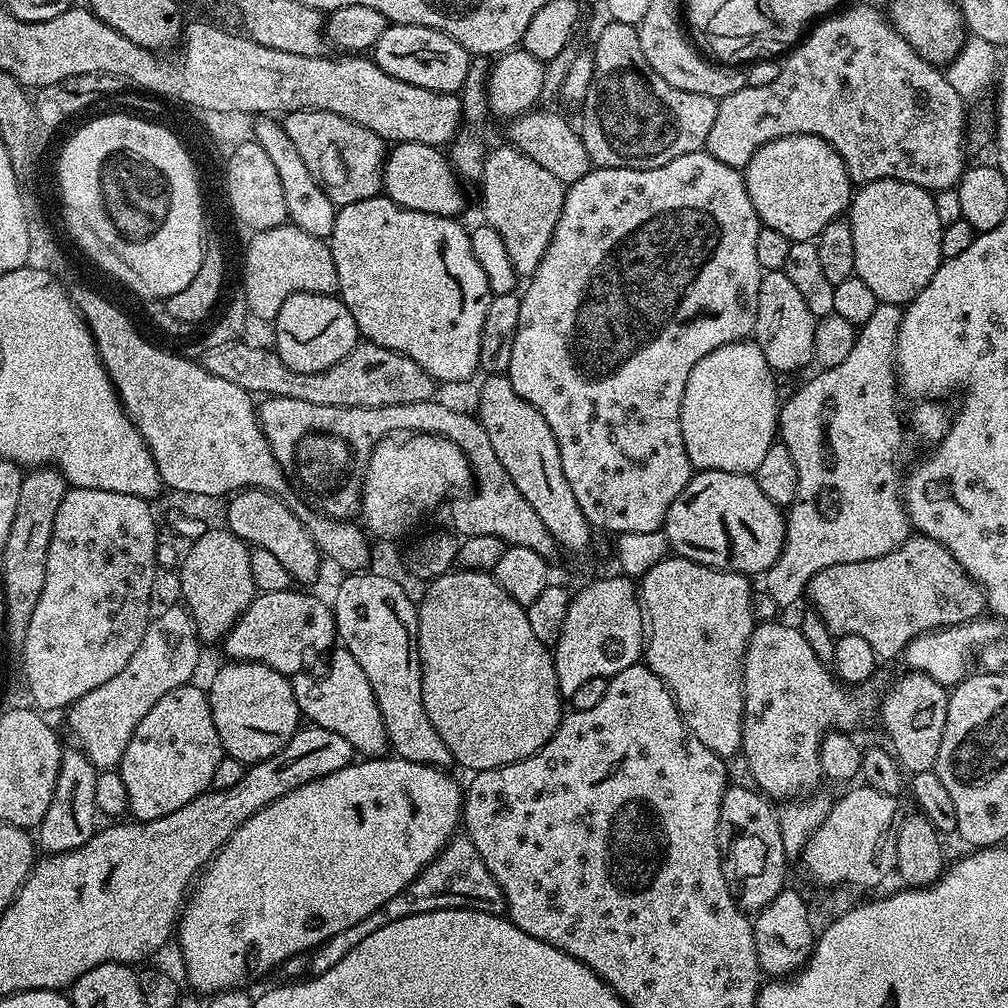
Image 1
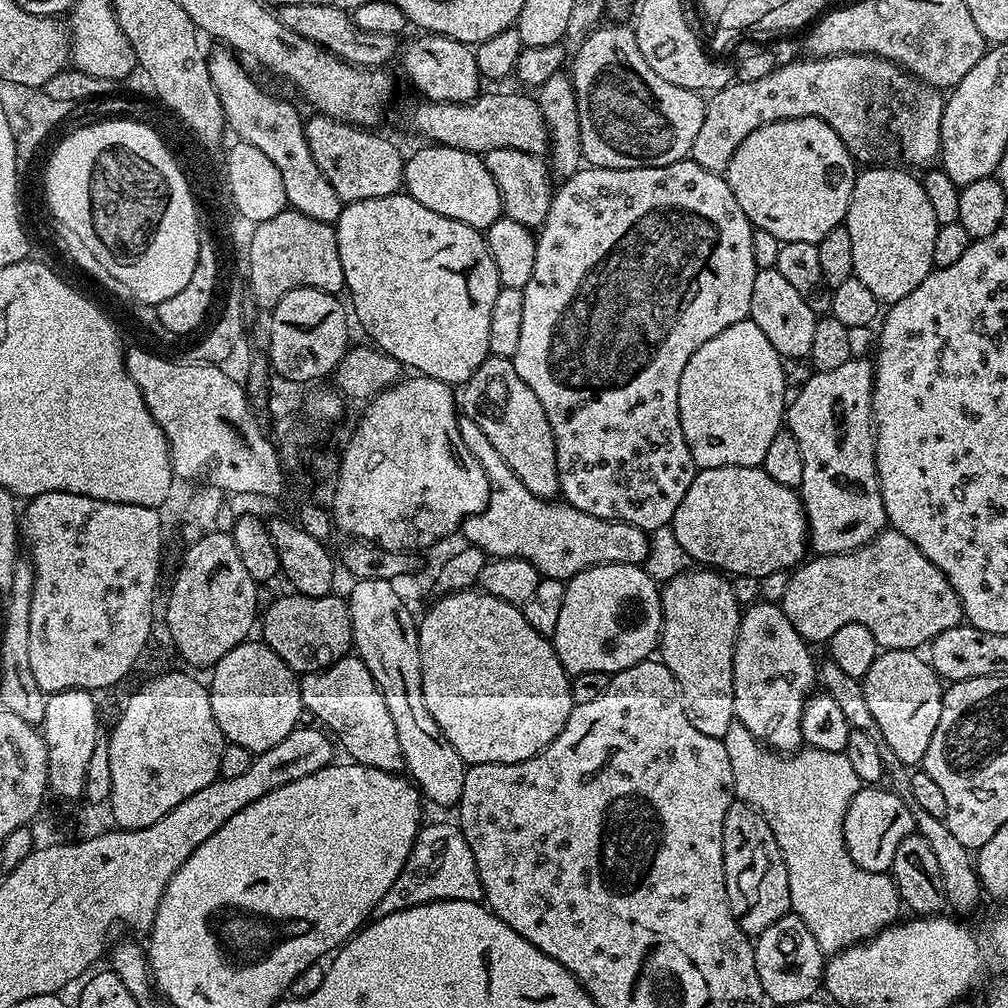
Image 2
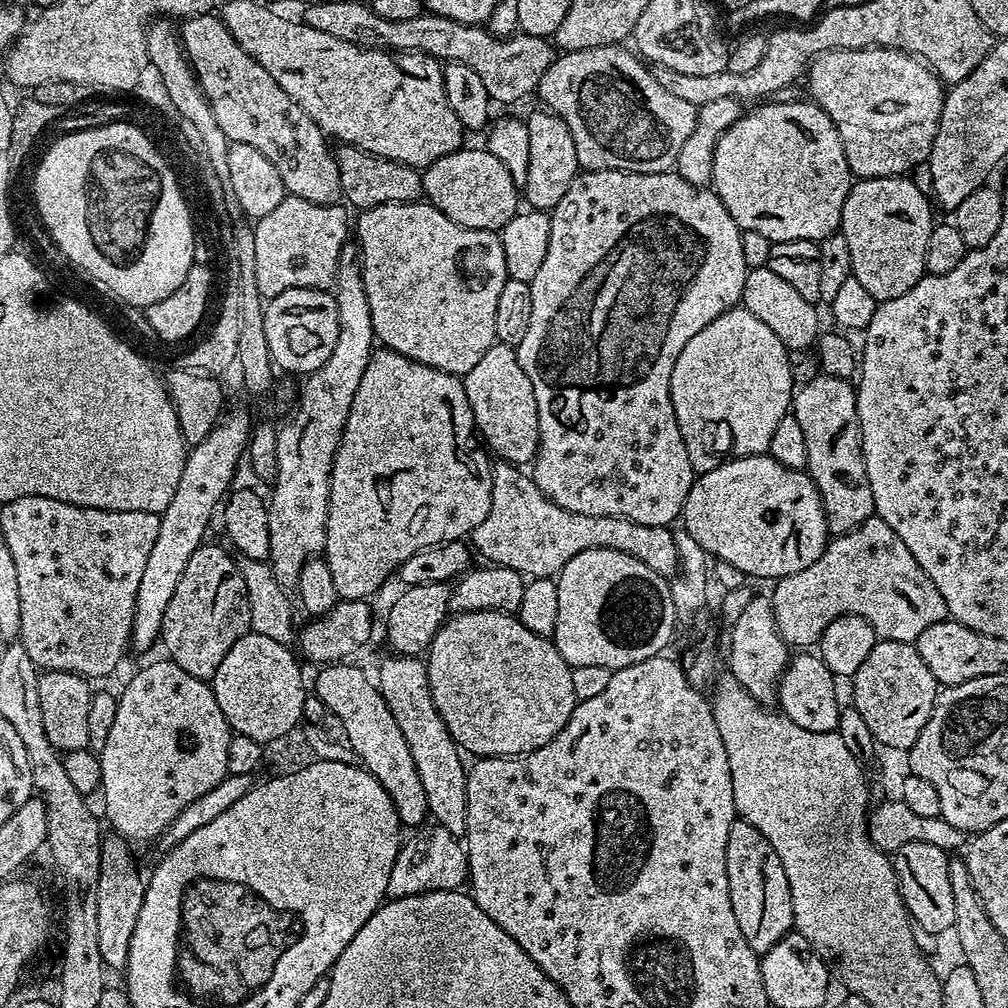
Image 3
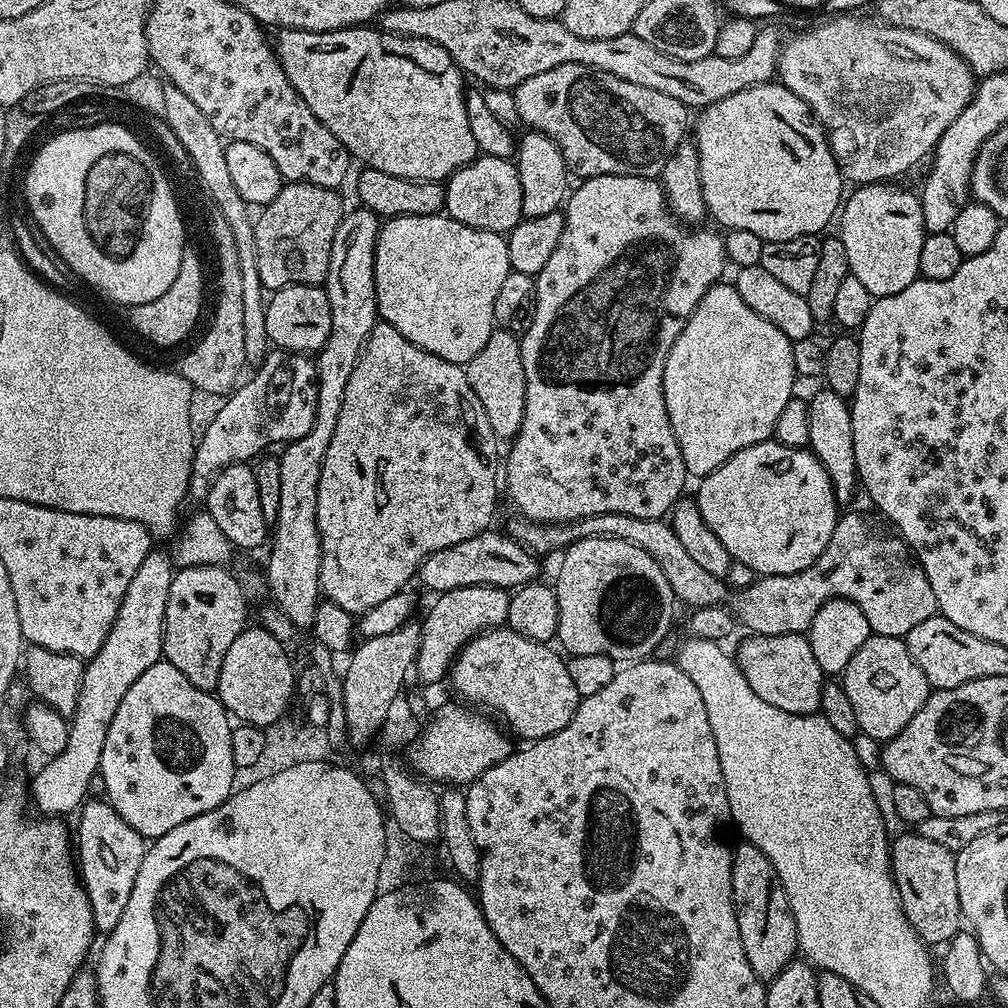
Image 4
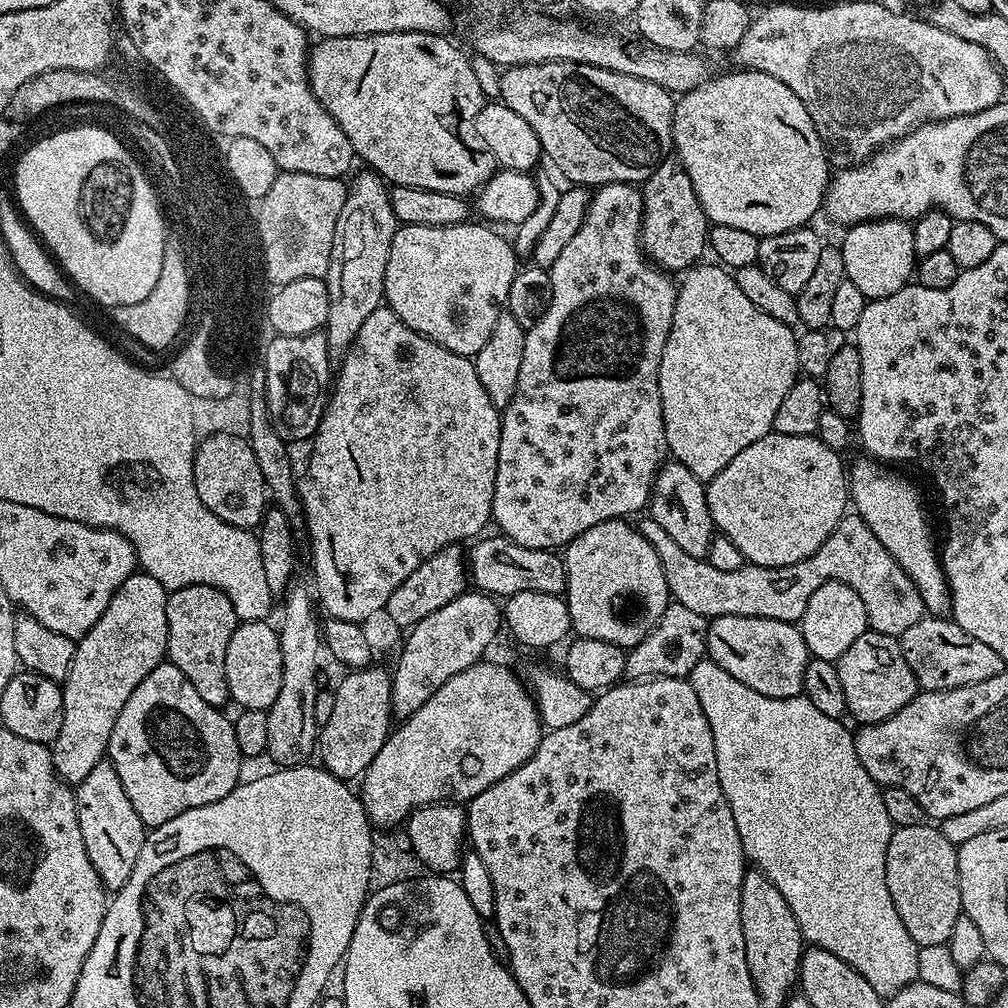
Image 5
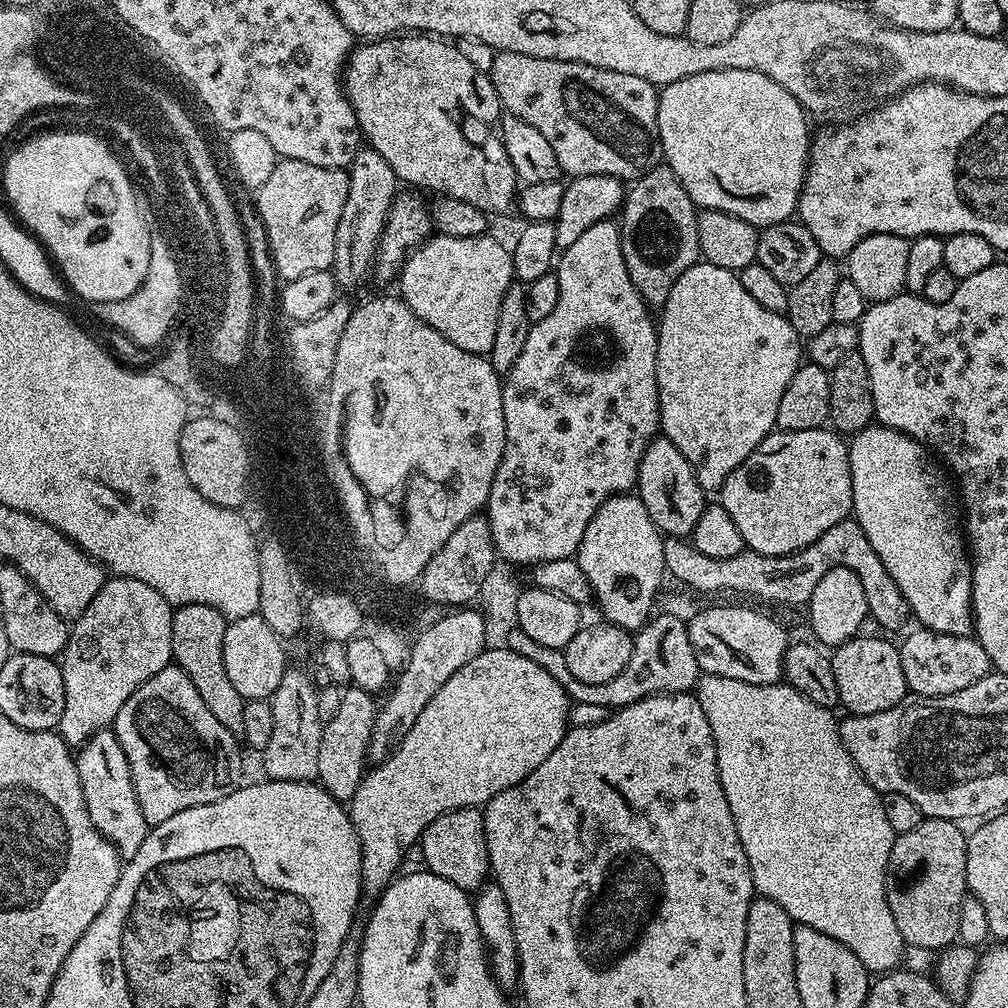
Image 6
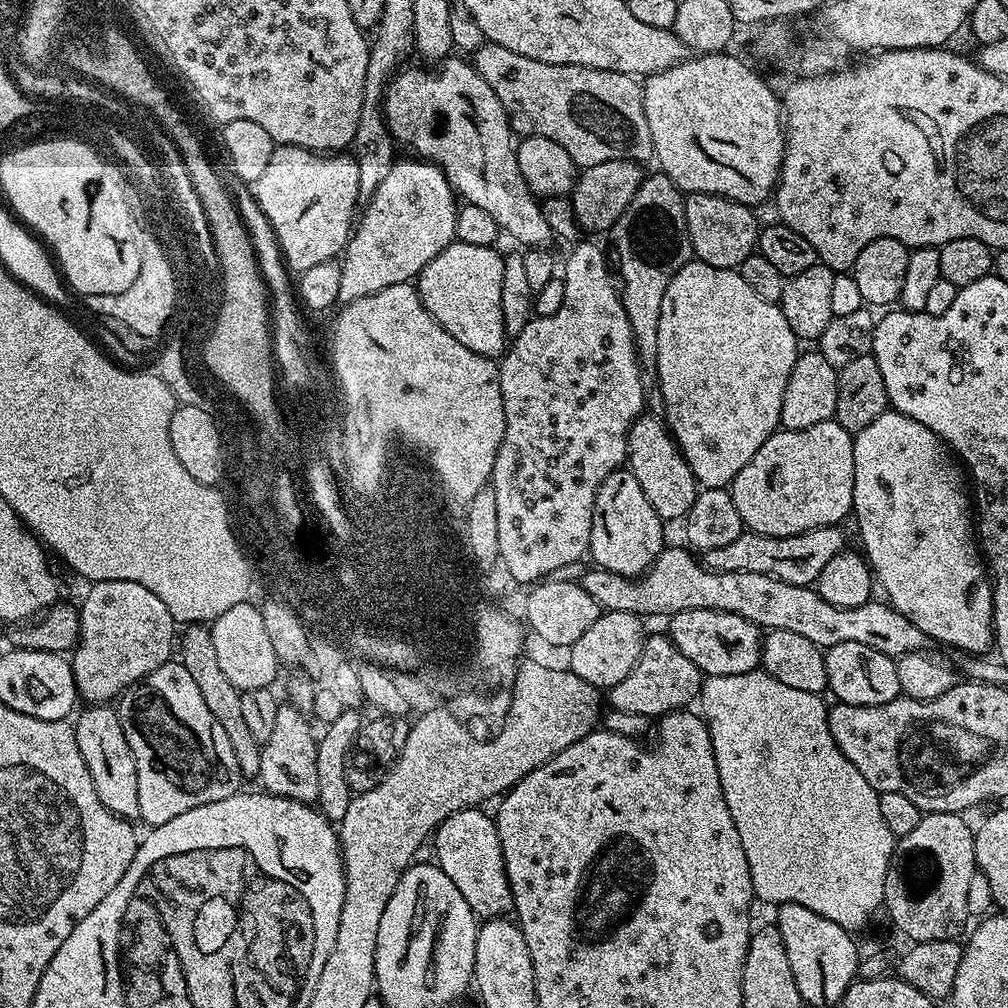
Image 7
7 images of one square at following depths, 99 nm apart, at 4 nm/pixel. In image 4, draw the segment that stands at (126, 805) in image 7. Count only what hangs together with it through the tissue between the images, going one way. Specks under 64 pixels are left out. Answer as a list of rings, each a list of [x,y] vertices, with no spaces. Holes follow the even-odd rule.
[[[89,799],[79,809],[78,834],[74,840],[78,872],[91,904],[94,926],[97,933],[107,934],[114,930],[126,910],[126,902],[130,902],[130,890],[134,890],[134,878],[138,878],[142,866],[146,840],[125,822],[122,814],[113,810],[107,799],[99,799]]]

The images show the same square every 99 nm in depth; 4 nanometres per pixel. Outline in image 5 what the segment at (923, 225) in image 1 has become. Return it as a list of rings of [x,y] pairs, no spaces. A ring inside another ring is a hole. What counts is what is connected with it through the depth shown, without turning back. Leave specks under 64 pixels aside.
[[[867,220],[861,224],[851,225],[844,236],[844,244],[839,245],[844,263],[844,275],[858,290],[862,290],[865,301],[877,300],[878,298],[890,298],[890,294],[898,294],[913,279],[917,255],[914,250],[914,234],[912,224],[906,220]]]

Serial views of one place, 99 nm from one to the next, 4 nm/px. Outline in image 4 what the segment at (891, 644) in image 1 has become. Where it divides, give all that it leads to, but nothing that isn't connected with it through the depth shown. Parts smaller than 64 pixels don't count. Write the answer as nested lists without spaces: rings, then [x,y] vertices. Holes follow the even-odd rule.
[[[843,513],[836,521],[834,534],[830,534],[830,542],[826,542],[826,550],[818,554],[813,564],[798,570],[798,574],[761,576],[745,588],[733,591],[732,615],[748,627],[749,633],[758,636],[807,633],[814,614],[826,602],[852,600],[866,614],[866,622],[870,622],[875,635],[901,638],[914,626],[926,622],[926,618],[937,615],[934,590],[930,590],[924,569],[899,535],[872,516]]]

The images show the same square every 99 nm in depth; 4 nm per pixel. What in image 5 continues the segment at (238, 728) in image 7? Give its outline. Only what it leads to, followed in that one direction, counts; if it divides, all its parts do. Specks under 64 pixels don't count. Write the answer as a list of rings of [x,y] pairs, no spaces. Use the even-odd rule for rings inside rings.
[[[195,584],[173,588],[166,602],[166,622],[167,663],[178,666],[178,670],[190,678],[202,702],[210,702],[210,706],[223,709],[224,703],[227,705],[230,700],[226,682],[226,646],[230,646],[230,638],[234,638],[238,623],[234,606],[230,606],[230,598],[226,598],[226,594],[214,586]]]

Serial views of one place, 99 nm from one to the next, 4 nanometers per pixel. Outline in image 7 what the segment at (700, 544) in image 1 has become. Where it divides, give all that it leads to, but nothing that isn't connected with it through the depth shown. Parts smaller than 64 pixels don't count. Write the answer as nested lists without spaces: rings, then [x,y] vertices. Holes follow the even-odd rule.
[[[834,418],[818,422],[818,426],[810,426],[806,430],[773,432],[766,442],[762,442],[762,446],[758,446],[758,454],[754,454],[754,458],[738,470],[730,485],[743,527],[767,536],[793,536],[815,528],[831,528],[847,516],[849,519],[854,498],[853,439],[853,433],[847,432]]]

